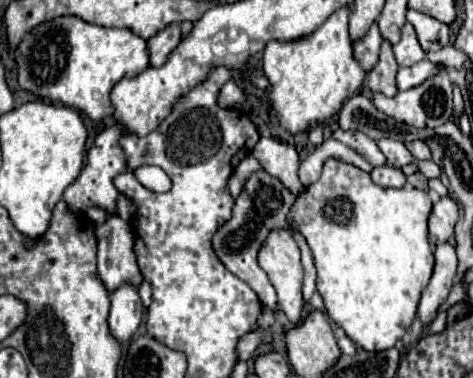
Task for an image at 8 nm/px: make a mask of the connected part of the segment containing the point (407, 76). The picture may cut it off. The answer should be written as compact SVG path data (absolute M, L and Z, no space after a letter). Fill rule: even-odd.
M420 60L414 66L398 68L398 74L396 74L398 90L408 90L408 88L422 84L422 80L426 80L426 76L432 76L436 70L438 70L436 64L430 62L430 60Z

